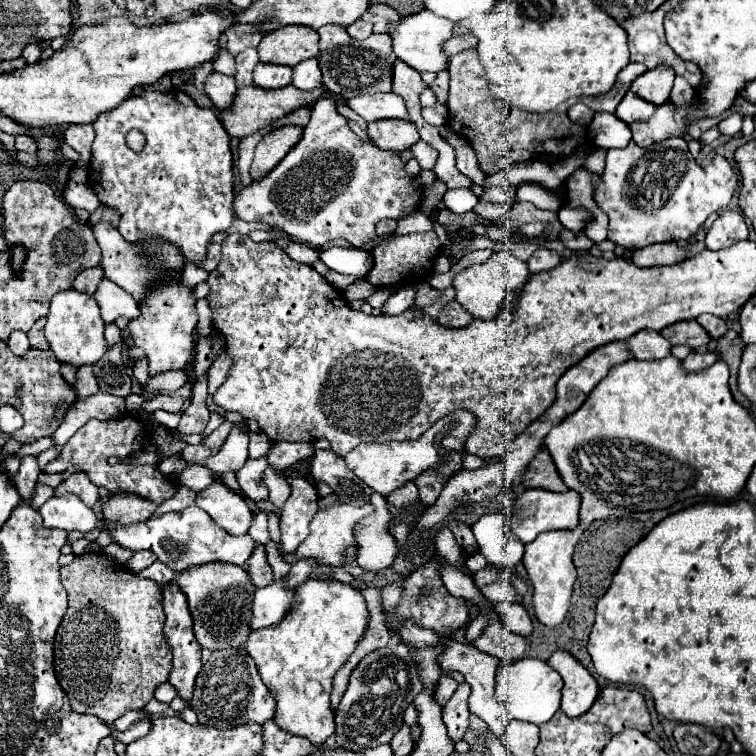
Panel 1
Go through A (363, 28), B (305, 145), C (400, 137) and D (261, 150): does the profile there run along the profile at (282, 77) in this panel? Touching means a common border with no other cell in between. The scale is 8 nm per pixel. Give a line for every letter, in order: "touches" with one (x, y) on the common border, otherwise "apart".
A: apart
B: apart
C: apart
D: apart

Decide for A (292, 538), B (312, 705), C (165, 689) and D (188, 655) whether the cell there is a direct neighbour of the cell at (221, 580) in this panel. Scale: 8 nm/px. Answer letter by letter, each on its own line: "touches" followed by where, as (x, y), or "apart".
A: apart
B: touches (247, 638)
C: apart
D: touches (190, 614)

